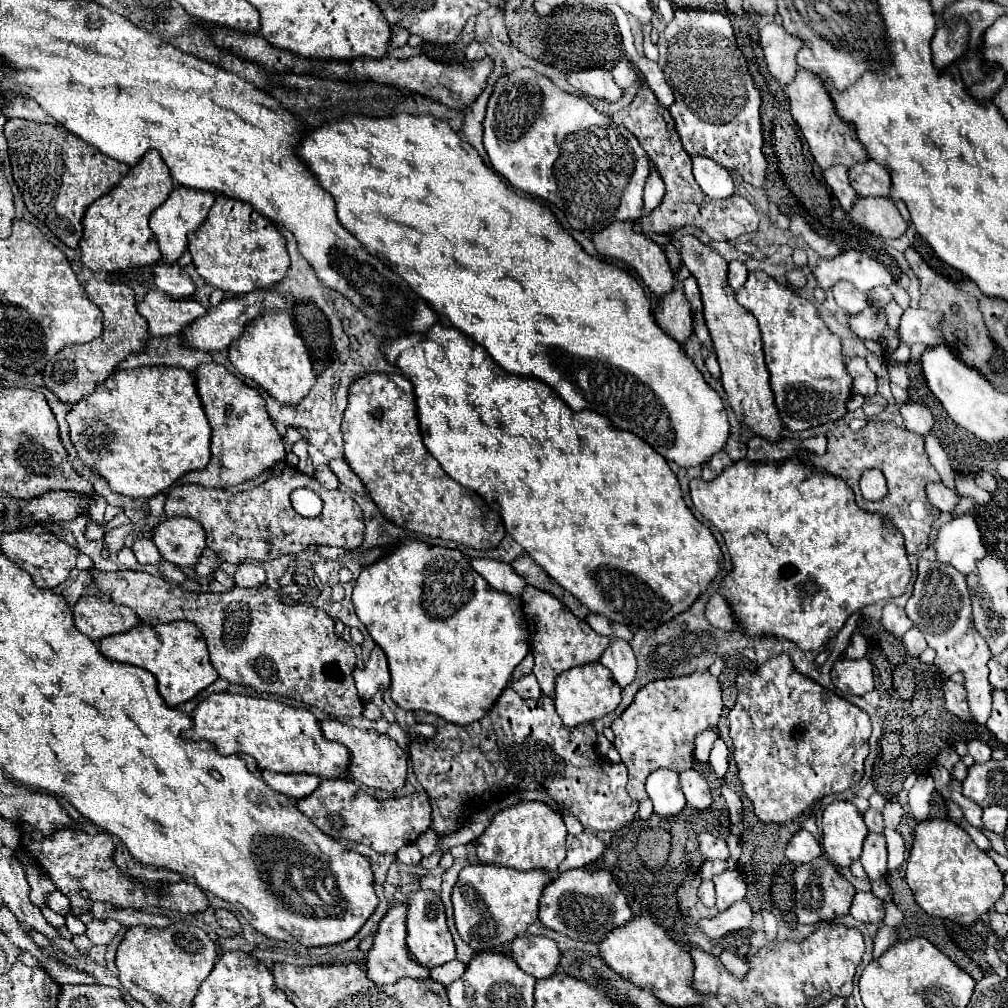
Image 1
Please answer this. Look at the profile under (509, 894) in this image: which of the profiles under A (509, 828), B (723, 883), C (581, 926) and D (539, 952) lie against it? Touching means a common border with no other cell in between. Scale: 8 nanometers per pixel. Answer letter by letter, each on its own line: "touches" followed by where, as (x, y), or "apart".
A: touches (515, 868)
B: apart
C: touches (539, 899)
D: touches (513, 939)

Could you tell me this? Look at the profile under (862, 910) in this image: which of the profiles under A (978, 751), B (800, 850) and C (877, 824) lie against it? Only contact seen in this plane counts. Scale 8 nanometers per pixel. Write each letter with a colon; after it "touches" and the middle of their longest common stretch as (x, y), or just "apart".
A: apart
B: apart
C: apart

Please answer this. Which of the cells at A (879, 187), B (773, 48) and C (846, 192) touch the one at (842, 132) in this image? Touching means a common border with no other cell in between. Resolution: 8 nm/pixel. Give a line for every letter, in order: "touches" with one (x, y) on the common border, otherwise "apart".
A: touches (858, 162)
B: touches (794, 76)
C: touches (835, 165)

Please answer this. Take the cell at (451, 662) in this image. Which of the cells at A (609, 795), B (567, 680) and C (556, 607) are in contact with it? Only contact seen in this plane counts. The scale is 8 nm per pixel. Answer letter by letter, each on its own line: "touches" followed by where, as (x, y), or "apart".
A: touches (480, 718)
B: apart
C: touches (528, 626)

